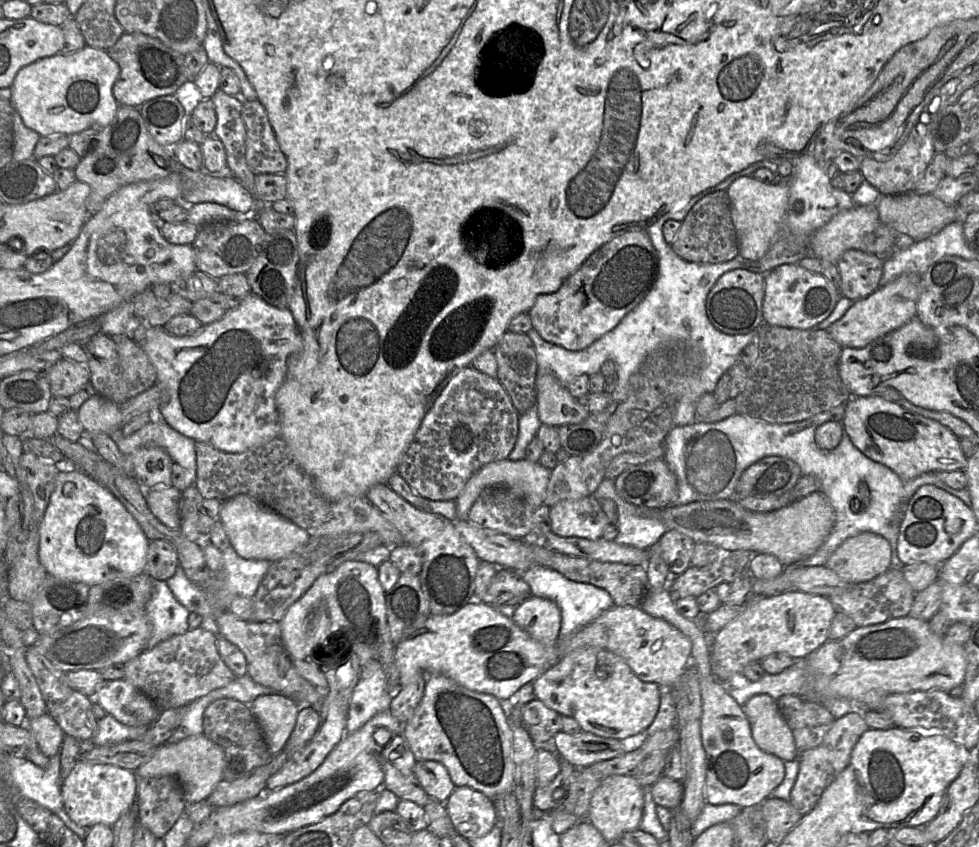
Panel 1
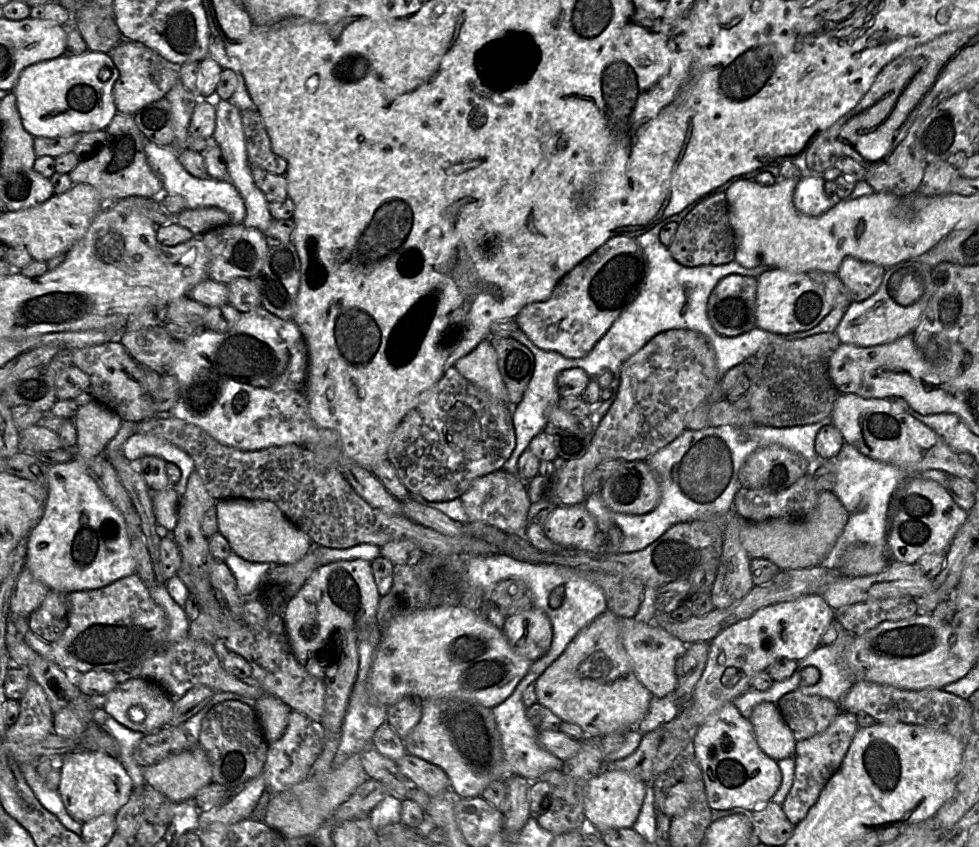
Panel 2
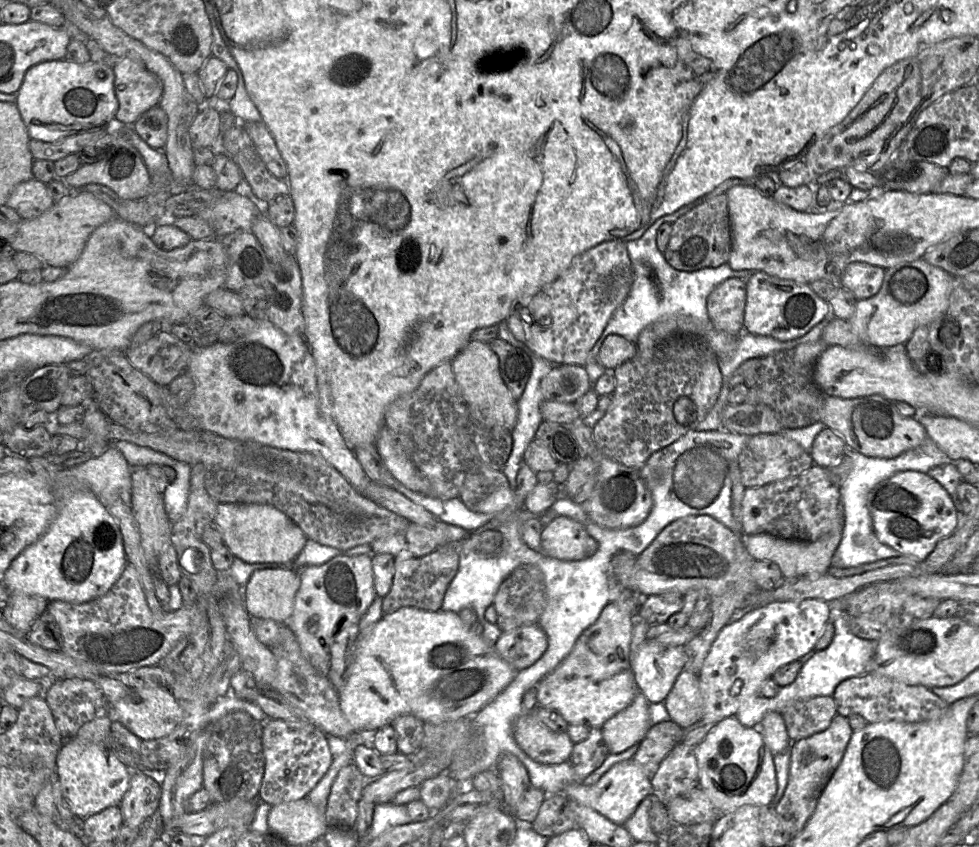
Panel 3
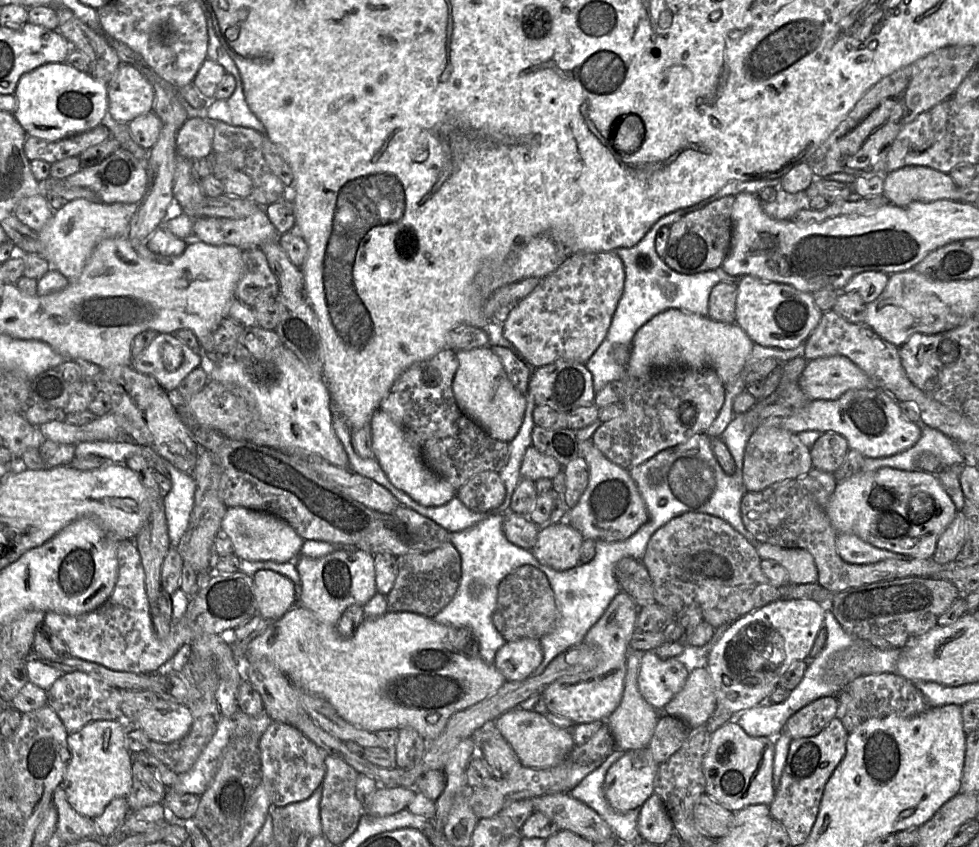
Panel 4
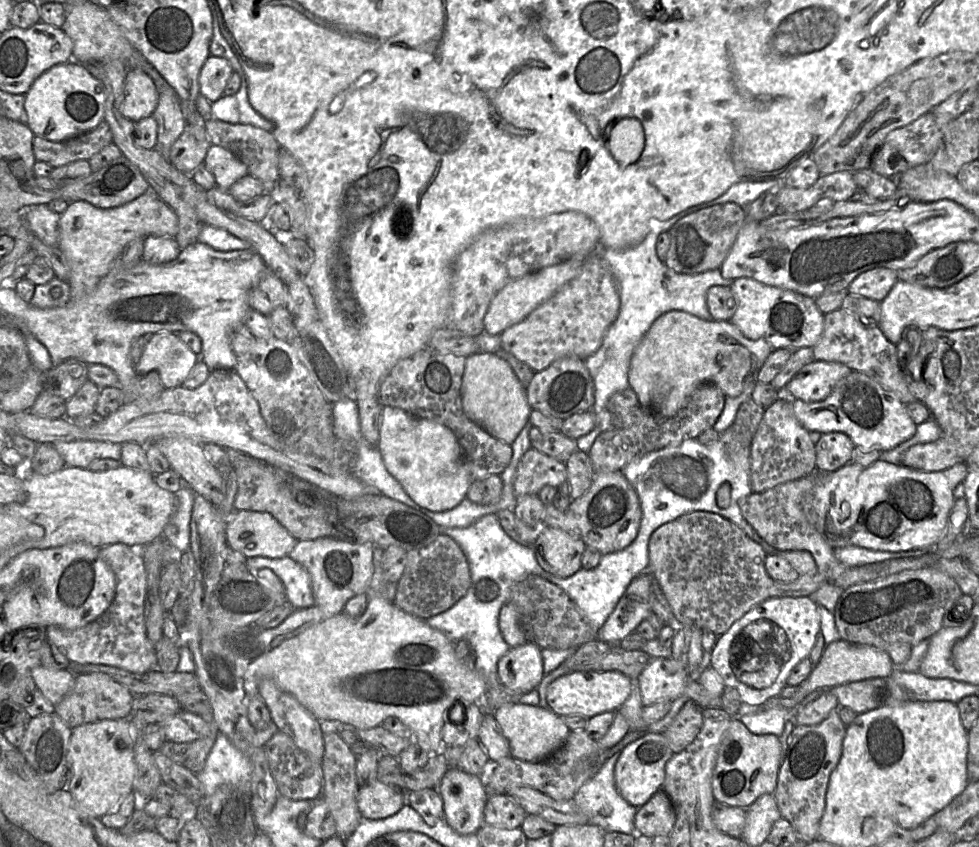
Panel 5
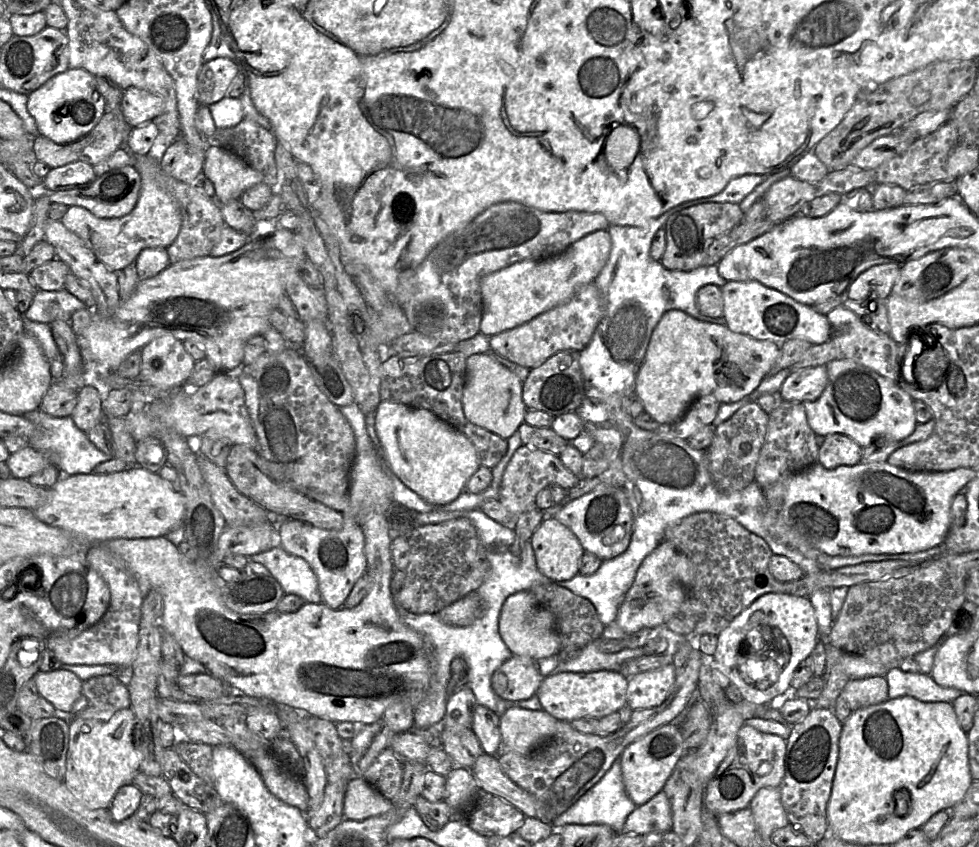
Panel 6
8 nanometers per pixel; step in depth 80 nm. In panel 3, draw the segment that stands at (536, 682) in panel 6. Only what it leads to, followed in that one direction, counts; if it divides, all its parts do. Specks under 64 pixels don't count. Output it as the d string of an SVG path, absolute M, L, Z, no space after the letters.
M538 623L501 632L494 645L499 656L516 672L534 664L544 654L547 646L547 635Z

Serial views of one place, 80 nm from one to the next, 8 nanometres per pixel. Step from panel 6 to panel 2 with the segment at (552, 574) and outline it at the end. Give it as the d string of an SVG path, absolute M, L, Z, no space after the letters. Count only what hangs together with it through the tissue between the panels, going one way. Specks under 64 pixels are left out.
M584 503L555 507L543 527L544 534L561 547L601 554L603 548L594 541L597 531L596 521Z

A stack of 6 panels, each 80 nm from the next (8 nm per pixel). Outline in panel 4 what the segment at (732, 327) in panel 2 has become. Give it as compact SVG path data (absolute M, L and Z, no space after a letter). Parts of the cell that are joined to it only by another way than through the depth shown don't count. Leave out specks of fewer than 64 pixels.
M732 283L716 284L709 295L708 317L723 323L735 323L737 286Z

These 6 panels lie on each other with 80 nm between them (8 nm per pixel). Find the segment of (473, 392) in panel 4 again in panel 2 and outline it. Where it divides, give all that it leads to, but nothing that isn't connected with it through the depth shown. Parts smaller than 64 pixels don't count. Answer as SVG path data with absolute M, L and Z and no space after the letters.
M489 338L482 340L469 354L459 359L454 368L475 386L509 404L506 386L498 368L498 357Z

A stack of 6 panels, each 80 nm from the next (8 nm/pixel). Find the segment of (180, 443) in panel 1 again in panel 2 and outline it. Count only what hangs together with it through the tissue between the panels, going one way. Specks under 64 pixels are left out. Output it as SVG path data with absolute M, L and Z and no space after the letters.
M135 433L124 447L123 455L132 464L136 464L145 456L155 456L167 463L175 464L181 470L181 478L173 487L181 498L187 488L189 476L195 471L193 459L183 450L166 440L145 433Z

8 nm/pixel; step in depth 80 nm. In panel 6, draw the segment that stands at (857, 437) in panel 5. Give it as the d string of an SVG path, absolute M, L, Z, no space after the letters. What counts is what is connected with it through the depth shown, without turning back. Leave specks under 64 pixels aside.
M837 359L826 364L828 382L821 396L811 402L803 402L808 424L815 435L844 434L862 448L876 442L899 442L910 436L918 425L914 400L896 382L854 361Z

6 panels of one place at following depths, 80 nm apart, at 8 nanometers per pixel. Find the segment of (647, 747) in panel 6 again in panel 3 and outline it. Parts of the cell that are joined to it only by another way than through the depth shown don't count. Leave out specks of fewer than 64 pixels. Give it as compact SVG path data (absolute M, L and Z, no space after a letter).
M631 758L614 764L593 785L569 784L559 793L567 795L581 805L592 808L613 823L623 826L643 799L652 795L652 783L644 768Z

